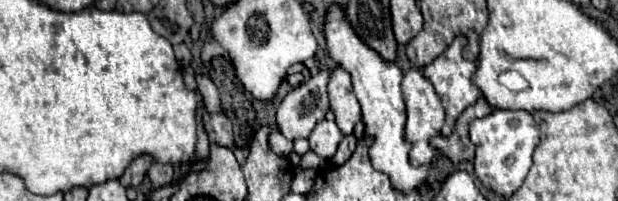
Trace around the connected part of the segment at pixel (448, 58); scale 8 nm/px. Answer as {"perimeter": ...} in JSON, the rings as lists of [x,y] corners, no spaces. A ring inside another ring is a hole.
{"perimeter":[[[459,36],[457,40],[453,40],[453,44],[441,54],[441,56],[437,56],[429,66],[425,66],[425,70],[423,70],[423,74],[431,80],[431,84],[435,86],[435,92],[439,94],[439,98],[441,98],[441,102],[443,102],[443,108],[445,108],[445,124],[443,124],[443,128],[441,128],[441,134],[443,136],[449,136],[451,132],[453,132],[453,126],[455,126],[455,120],[457,120],[457,116],[461,116],[461,112],[467,108],[467,106],[471,106],[471,104],[475,104],[477,102],[477,98],[481,96],[481,92],[471,84],[471,76],[473,76],[473,72],[475,72],[475,62],[469,62],[469,60],[465,60],[463,56],[461,56],[461,52],[463,52],[463,46],[465,46],[465,38],[463,36]]]}

